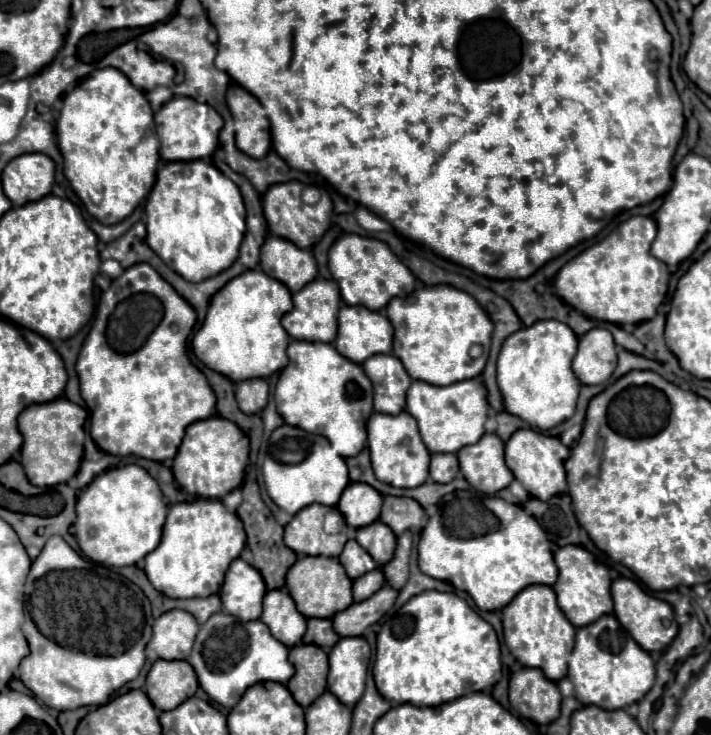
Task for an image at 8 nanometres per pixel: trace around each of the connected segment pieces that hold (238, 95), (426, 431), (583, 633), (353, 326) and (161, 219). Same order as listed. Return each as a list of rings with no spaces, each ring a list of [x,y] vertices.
[[[239,84],[227,88],[227,106],[233,114],[237,148],[251,158],[263,158],[271,148],[269,118],[259,100]]]
[[[477,378],[455,382],[455,384],[449,384],[449,386],[433,386],[433,384],[427,384],[427,382],[421,382],[421,380],[413,380],[411,388],[407,390],[407,406],[405,406],[405,410],[417,420],[421,438],[423,438],[423,442],[429,448],[431,454],[435,454],[435,452],[459,452],[463,446],[475,444],[485,432],[483,424],[487,420],[487,410],[489,410],[487,388]]]
[[[605,614],[591,626],[577,630],[567,676],[573,682],[575,698],[583,706],[593,704],[605,710],[617,710],[639,702],[651,690],[655,682],[655,662],[631,634],[619,626],[619,620],[613,614]]]
[[[343,306],[339,310],[339,332],[335,348],[347,360],[363,364],[373,354],[391,352],[393,326],[381,314],[365,306]]]
[[[166,162],[147,196],[147,244],[177,274],[201,282],[227,270],[245,236],[245,206],[239,188],[211,162]]]

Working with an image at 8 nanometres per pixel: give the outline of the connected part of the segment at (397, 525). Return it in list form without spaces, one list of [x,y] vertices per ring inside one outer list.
[[[385,496],[379,520],[383,524],[391,526],[391,530],[395,530],[395,534],[399,536],[401,532],[405,532],[409,528],[419,528],[423,514],[425,514],[423,508],[413,498]]]

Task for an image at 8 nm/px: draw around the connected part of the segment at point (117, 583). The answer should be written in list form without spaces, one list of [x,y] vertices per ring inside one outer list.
[[[61,536],[47,540],[25,586],[33,620],[25,620],[23,634],[31,652],[19,666],[19,678],[35,698],[55,710],[101,706],[115,690],[137,678],[153,624],[151,604],[139,586],[103,564],[81,558]]]

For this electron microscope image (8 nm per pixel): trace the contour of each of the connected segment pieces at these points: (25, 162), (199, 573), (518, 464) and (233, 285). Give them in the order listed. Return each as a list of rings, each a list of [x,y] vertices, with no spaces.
[[[21,154],[13,158],[3,174],[1,184],[13,206],[39,200],[51,192],[55,178],[55,164],[47,154]]]
[[[199,498],[169,506],[163,538],[159,546],[145,556],[143,570],[149,582],[171,598],[205,598],[217,594],[229,564],[245,546],[245,530],[239,516],[229,512],[221,500]]]
[[[519,428],[507,442],[505,442],[505,460],[511,468],[513,476],[523,484],[529,496],[539,500],[549,500],[555,494],[567,490],[565,480],[565,466],[563,462],[569,458],[569,448],[561,444],[559,438],[545,436],[531,428]]]
[[[247,270],[211,298],[207,318],[195,332],[191,348],[205,366],[225,374],[233,382],[243,378],[269,378],[287,366],[285,350],[291,338],[281,326],[281,316],[291,308],[293,302],[287,286],[261,270]]]

